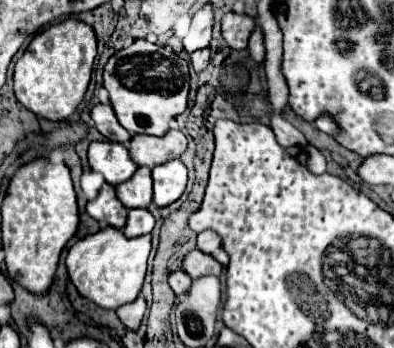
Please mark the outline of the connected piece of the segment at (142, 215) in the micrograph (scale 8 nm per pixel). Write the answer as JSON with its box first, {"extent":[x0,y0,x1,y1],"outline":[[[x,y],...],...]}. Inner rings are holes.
{"extent":[123,209,155,237],"outline":[[[131,209],[127,215],[123,233],[127,237],[141,237],[141,235],[151,233],[153,227],[155,227],[155,217],[147,209]]]}

